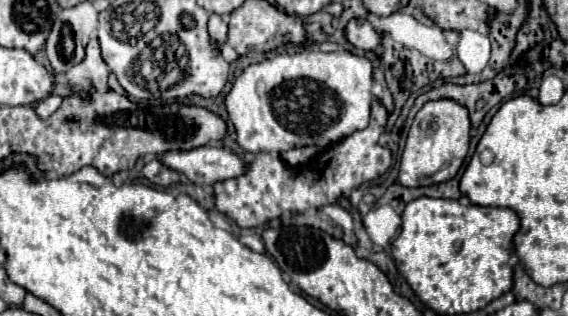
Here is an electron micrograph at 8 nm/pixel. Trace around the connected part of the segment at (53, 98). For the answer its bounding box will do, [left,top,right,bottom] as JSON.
[36,93,62,119]

